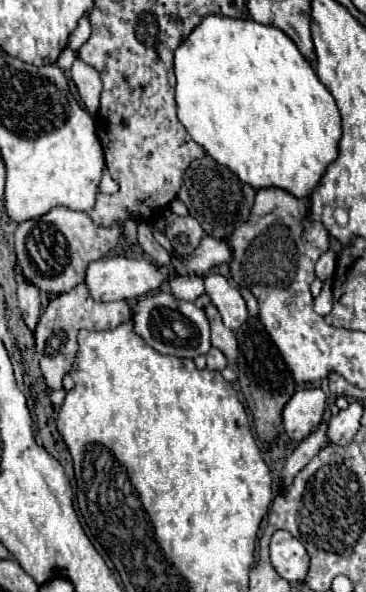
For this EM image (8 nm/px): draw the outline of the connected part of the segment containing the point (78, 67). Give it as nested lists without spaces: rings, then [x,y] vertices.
[[[77,57],[71,67],[71,79],[77,85],[77,91],[81,95],[81,101],[85,103],[87,111],[95,117],[97,109],[99,109],[99,93],[101,93],[99,73],[91,65],[87,65],[85,61],[81,61]]]

